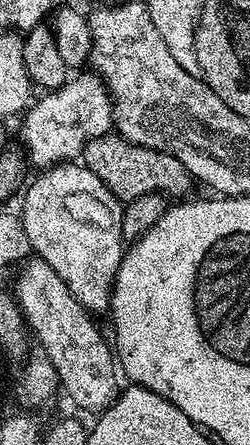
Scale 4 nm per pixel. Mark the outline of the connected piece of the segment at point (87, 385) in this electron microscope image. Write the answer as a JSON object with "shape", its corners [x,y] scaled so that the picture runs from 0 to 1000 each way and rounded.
{"shape":[[[120,580],[84,602],[64,654],[72,690],[116,744],[152,753],[164,789],[220,827],[244,879],[264,879],[268,894],[344,926],[420,926],[480,888],[480,827],[444,766],[408,757],[404,742],[376,730],[380,712],[288,670],[288,652],[272,652],[256,625],[192,589]]]}

